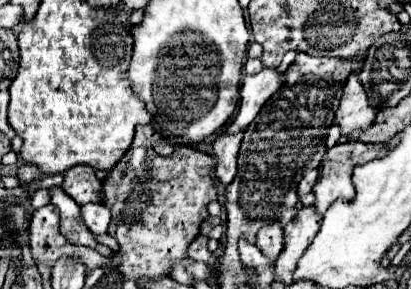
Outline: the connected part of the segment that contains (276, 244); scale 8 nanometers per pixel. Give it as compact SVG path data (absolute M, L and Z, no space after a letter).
M279 221L271 223L271 225L265 225L259 235L257 235L257 247L267 253L267 257L271 261L275 261L279 257L279 253L283 251L283 227L279 225Z

